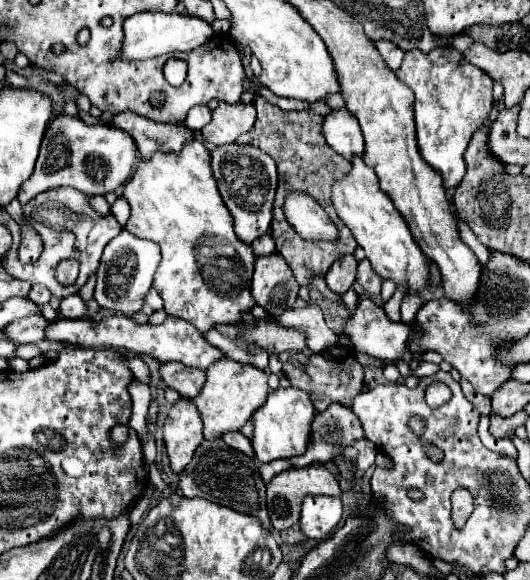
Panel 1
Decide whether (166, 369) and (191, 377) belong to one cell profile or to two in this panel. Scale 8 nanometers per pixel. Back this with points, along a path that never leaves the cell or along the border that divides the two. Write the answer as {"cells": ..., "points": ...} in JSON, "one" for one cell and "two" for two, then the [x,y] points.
{"cells":"one","points":[[174,377]]}

